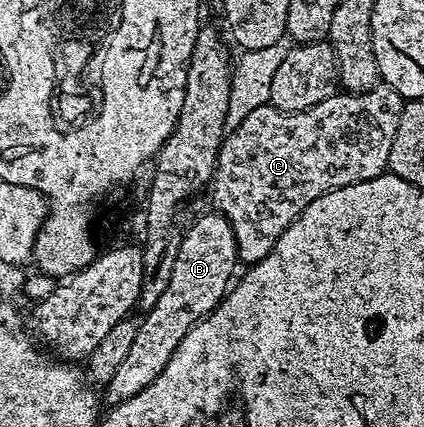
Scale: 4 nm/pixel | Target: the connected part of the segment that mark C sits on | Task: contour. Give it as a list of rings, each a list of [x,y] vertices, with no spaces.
[[[379,83],[376,87],[372,87],[363,93],[336,92],[328,99],[324,99],[324,103],[316,103],[316,107],[308,107],[308,111],[285,113],[268,104],[264,107],[256,107],[256,111],[251,111],[250,114],[244,115],[244,123],[240,123],[223,136],[222,146],[218,149],[218,162],[214,168],[214,176],[212,178],[212,189],[214,187],[213,208],[222,213],[224,219],[228,219],[228,223],[232,227],[232,235],[238,244],[239,262],[243,266],[249,267],[255,265],[260,259],[264,259],[264,255],[268,255],[268,251],[272,251],[272,247],[276,247],[280,235],[284,235],[284,231],[288,231],[290,224],[302,214],[304,207],[308,207],[308,203],[316,203],[316,199],[320,199],[320,195],[328,195],[328,191],[336,191],[340,187],[348,187],[357,181],[376,179],[387,172],[388,155],[392,151],[392,139],[396,139],[396,123],[403,104],[404,98],[391,85]]]

